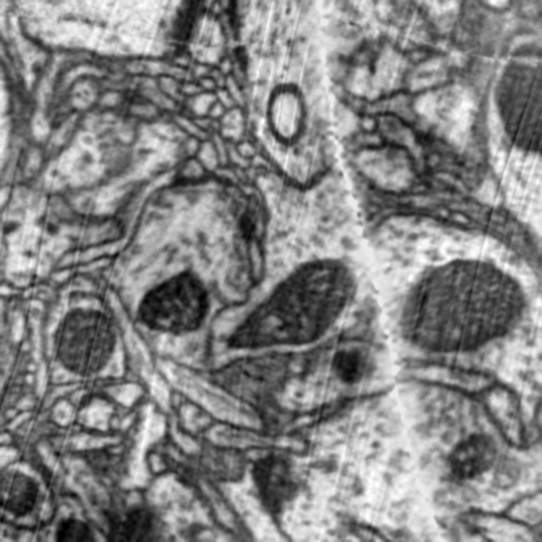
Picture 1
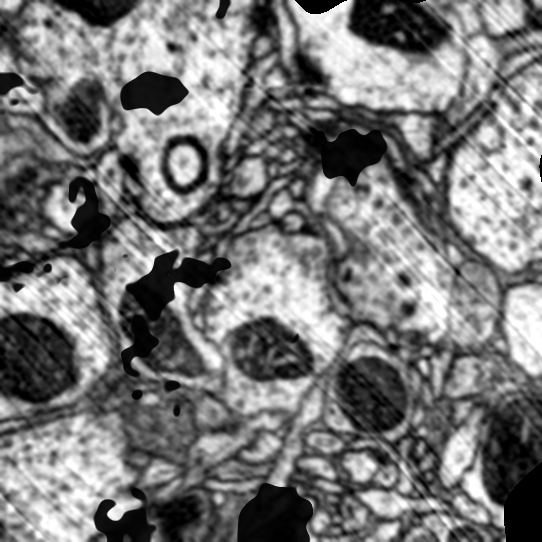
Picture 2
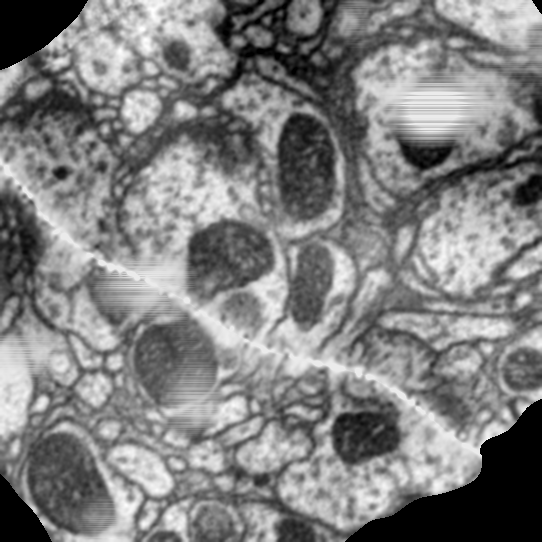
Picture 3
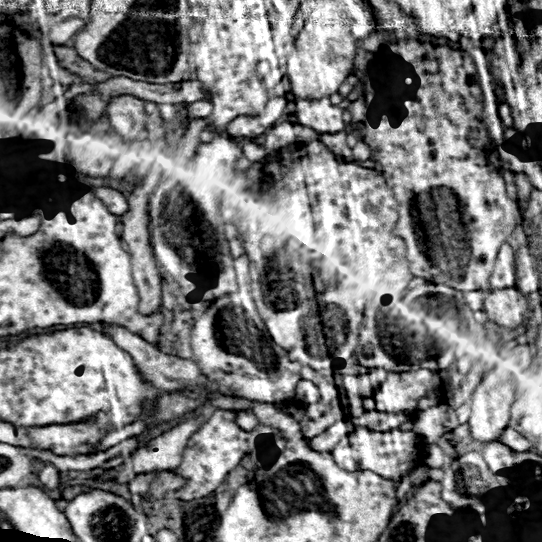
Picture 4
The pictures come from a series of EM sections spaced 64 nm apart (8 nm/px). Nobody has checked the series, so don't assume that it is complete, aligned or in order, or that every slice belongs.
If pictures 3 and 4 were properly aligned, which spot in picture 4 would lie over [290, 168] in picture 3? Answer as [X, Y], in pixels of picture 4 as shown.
[205, 234]

